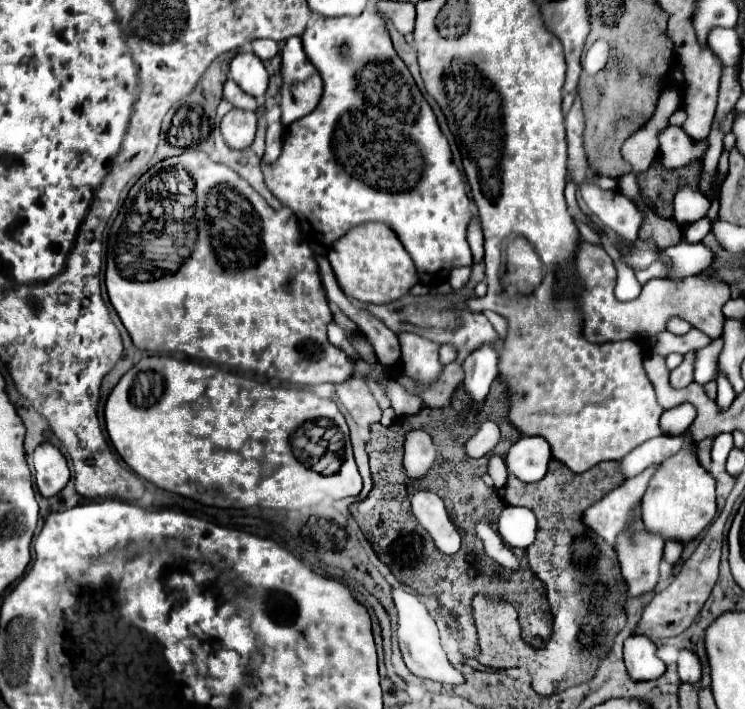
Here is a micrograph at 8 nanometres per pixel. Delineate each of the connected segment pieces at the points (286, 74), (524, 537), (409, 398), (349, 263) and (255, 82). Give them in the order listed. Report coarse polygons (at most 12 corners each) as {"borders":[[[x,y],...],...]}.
{"borders":[[[300,38],[282,48],[284,126],[310,114],[322,78]],[[504,506],[498,534],[512,548],[536,536],[536,516],[524,506]],[[392,376],[388,396],[396,416],[414,414],[424,406],[418,396],[400,388]],[[384,222],[348,230],[328,248],[344,294],[394,302],[418,282]],[[240,52],[230,76],[248,94],[264,96],[268,72],[256,54]]]}

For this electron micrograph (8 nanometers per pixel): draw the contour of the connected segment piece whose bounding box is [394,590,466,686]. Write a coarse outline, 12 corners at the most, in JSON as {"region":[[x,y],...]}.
{"region":[[394,592],[408,670],[448,686],[466,678],[450,664],[426,606]]}

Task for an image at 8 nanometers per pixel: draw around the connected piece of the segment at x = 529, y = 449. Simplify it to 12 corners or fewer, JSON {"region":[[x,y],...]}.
{"region":[[538,436],[520,438],[506,454],[508,476],[538,482],[550,446]]}

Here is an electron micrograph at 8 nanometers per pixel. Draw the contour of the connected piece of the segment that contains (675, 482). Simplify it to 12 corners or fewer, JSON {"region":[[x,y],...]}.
{"region":[[684,446],[642,498],[650,532],[682,542],[716,514],[714,476]]}

